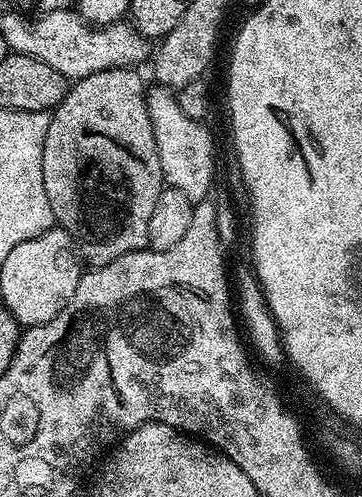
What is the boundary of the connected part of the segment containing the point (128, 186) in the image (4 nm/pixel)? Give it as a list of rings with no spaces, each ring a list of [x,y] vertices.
[[[132,66],[107,68],[75,81],[62,98],[60,105],[52,109],[50,130],[46,130],[46,142],[42,146],[42,182],[46,186],[46,198],[50,198],[53,221],[70,234],[70,238],[76,244],[77,252],[80,253],[81,261],[92,268],[101,268],[103,264],[114,262],[114,258],[118,258],[122,254],[142,252],[148,248],[150,214],[154,214],[154,205],[158,202],[158,194],[166,186],[162,174],[162,162],[158,158],[158,142],[154,138],[154,126],[150,122],[148,113],[146,83],[144,84],[143,78],[136,71],[137,69]]]

